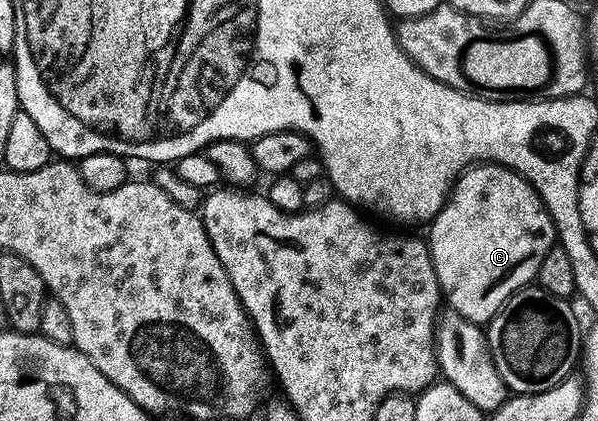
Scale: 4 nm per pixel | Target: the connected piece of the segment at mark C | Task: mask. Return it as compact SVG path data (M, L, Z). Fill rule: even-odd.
M495 164L468 167L453 182L447 202L427 230L443 301L477 324L491 322L511 294L529 285L543 257L557 245L552 218L535 188L521 174Z

